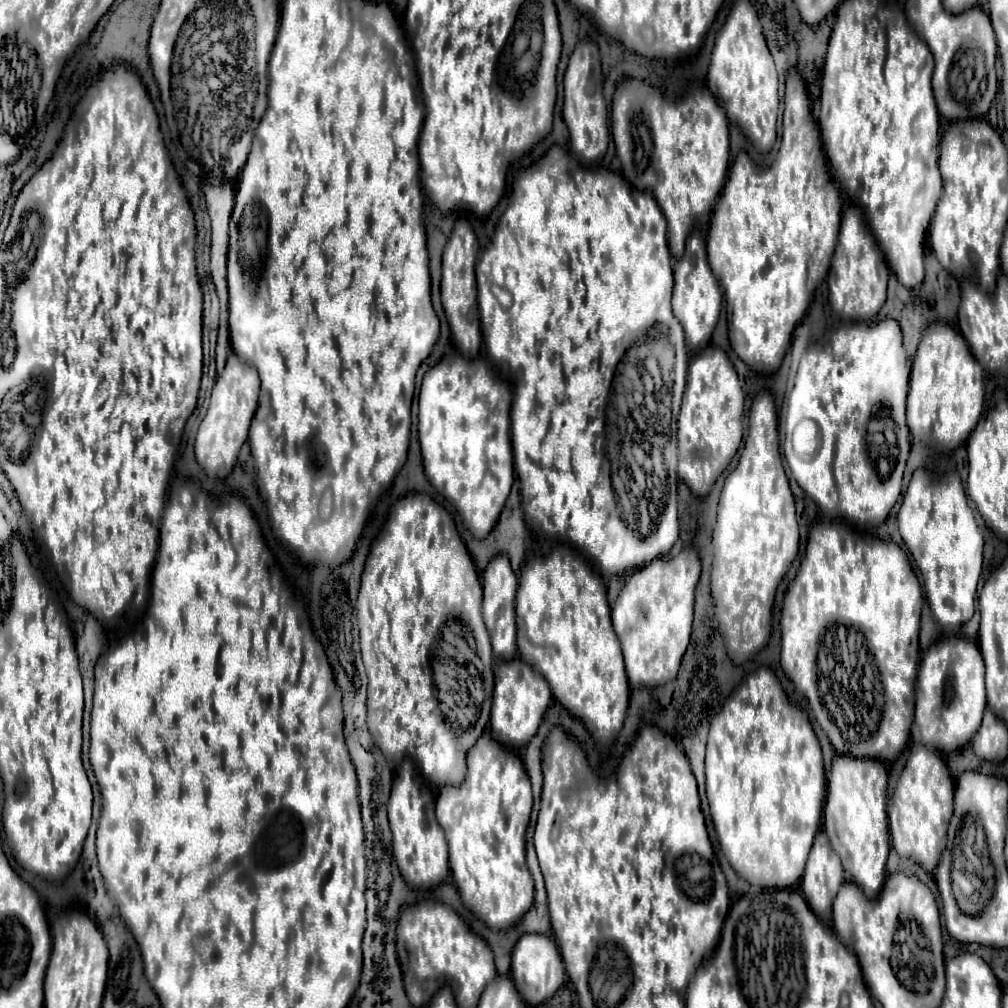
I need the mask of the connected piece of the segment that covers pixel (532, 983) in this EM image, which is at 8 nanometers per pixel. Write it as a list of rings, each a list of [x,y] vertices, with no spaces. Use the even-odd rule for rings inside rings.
[[[544,933],[522,935],[512,951],[512,971],[510,973],[526,1003],[538,1005],[546,1001],[548,997],[552,997],[558,991],[558,987],[562,987],[564,983],[564,963],[558,953],[556,941]]]

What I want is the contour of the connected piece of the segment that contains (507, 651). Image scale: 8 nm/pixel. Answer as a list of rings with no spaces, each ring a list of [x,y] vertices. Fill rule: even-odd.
[[[496,555],[482,573],[482,587],[484,587],[484,623],[492,637],[492,649],[496,659],[512,659],[516,655],[516,619],[514,619],[514,599],[518,589],[518,579],[510,567],[506,555]]]

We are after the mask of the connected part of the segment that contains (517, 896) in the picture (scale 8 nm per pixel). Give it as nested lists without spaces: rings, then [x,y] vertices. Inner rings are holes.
[[[482,733],[480,741],[468,751],[468,771],[464,785],[448,785],[436,801],[436,819],[446,833],[450,847],[450,869],[464,905],[492,929],[508,929],[534,903],[534,881],[524,859],[524,835],[532,813],[532,789],[520,757],[508,747]]]

